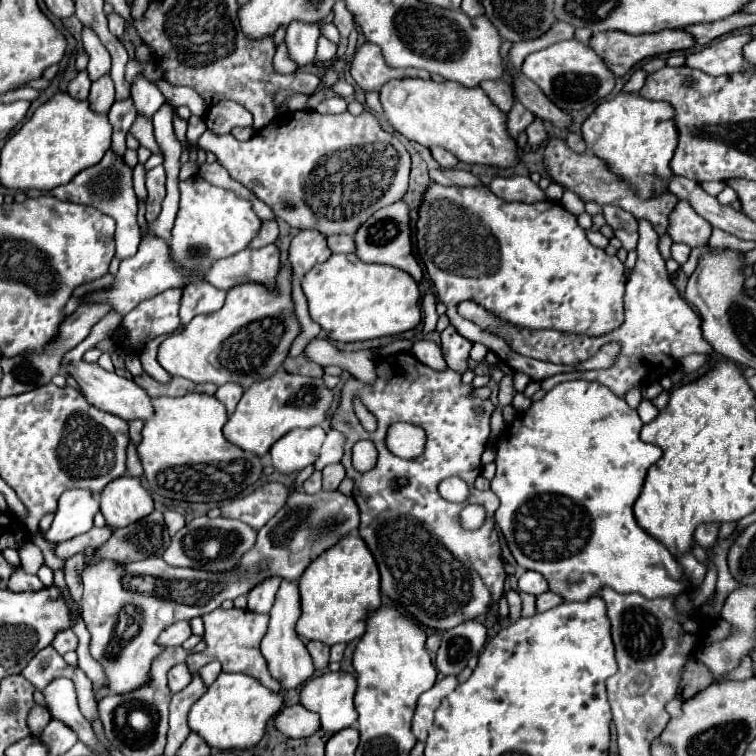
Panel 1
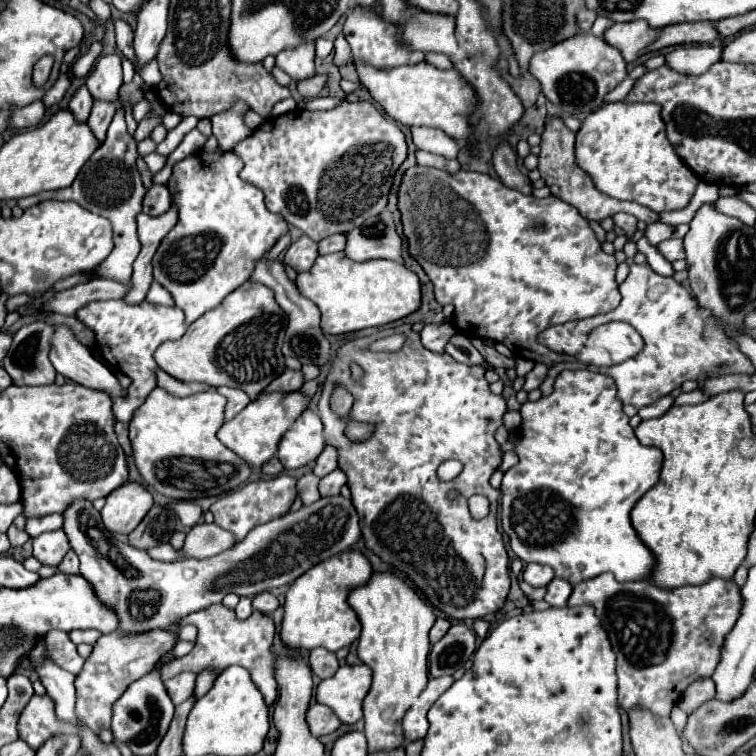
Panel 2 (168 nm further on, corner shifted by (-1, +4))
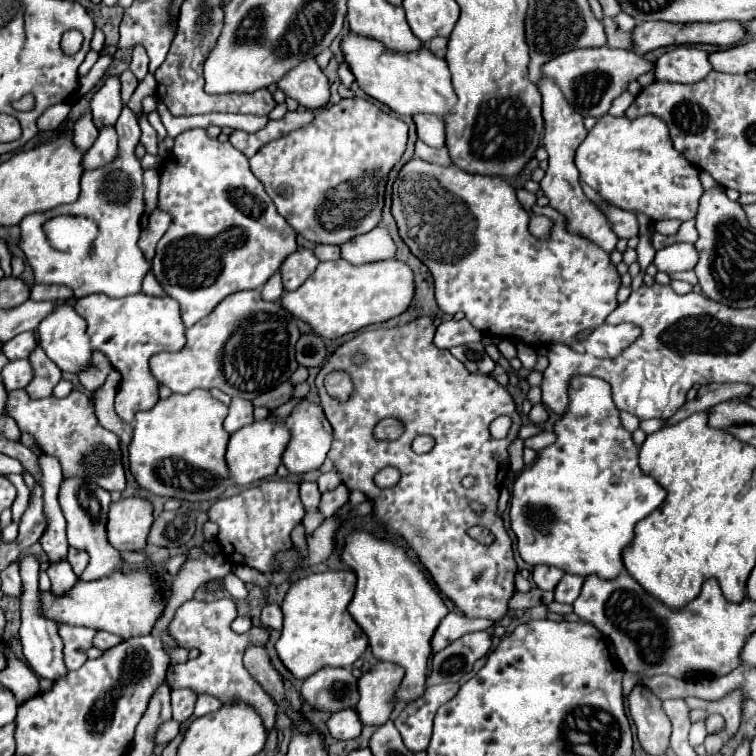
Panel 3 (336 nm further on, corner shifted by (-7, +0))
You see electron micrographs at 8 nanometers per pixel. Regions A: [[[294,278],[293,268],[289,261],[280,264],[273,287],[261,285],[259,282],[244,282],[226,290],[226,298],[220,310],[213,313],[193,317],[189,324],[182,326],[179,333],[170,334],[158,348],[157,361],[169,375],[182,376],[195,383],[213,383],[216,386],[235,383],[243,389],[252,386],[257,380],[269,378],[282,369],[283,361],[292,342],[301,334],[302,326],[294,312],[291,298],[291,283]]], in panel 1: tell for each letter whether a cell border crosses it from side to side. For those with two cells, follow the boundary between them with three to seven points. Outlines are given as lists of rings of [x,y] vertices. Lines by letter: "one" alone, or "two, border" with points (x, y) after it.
A: one

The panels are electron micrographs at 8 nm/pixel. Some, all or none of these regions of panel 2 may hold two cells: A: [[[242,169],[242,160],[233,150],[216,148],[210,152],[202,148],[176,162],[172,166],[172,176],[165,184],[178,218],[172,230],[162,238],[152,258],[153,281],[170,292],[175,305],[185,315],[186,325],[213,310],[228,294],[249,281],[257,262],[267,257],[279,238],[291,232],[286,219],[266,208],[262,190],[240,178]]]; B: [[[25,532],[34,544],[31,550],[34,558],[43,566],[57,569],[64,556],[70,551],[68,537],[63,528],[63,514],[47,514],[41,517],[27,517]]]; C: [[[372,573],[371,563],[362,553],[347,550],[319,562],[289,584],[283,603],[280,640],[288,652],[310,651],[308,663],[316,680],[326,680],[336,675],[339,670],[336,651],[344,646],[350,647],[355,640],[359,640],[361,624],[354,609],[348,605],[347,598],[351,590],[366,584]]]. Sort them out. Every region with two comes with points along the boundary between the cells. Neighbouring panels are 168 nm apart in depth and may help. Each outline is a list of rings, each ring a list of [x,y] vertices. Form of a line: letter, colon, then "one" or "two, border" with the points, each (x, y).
A: one
B: two, border (60, 530), (56, 529), (40, 533), (31, 540)
C: two, border (310, 651), (314, 647), (321, 646), (335, 653)

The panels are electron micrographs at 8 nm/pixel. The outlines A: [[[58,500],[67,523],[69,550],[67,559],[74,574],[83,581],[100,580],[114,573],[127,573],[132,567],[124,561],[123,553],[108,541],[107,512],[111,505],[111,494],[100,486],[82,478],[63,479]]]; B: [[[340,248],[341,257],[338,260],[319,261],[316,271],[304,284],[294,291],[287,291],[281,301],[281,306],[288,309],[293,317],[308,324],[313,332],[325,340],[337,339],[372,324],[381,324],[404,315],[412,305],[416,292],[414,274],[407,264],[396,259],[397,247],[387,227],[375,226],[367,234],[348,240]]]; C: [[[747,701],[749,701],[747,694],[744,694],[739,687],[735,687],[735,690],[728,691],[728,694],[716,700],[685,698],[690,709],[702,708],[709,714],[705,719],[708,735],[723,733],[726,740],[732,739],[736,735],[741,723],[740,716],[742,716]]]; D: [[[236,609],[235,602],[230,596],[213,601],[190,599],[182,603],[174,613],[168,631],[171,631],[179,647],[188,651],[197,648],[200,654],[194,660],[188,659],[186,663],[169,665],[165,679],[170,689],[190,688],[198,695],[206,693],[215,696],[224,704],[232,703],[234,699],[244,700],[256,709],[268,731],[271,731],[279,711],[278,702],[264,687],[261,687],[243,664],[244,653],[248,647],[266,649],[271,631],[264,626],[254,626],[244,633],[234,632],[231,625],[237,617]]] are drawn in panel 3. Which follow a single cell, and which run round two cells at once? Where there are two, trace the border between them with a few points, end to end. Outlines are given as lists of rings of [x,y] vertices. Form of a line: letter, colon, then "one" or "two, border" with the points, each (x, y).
A: two, border (69, 547), (76, 547), (84, 551), (88, 556), (88, 561), (79, 577)
B: two, border (395, 257), (361, 264), (354, 264), (341, 258)
C: two, border (709, 715), (715, 712), (723, 717), (724, 733)
D: one

